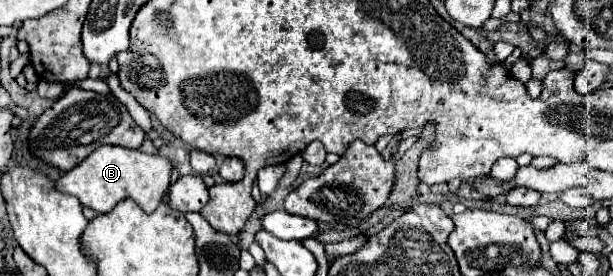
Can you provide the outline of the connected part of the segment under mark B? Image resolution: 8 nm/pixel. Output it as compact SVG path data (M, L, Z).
M102 145L96 151L92 151L82 163L78 163L74 169L64 173L54 187L62 193L70 193L78 197L78 201L84 207L94 209L98 215L110 213L116 207L116 203L124 199L132 199L134 203L140 205L144 213L152 213L168 193L170 171L172 171L172 163L166 157L148 155L138 149L132 151L126 147Z

